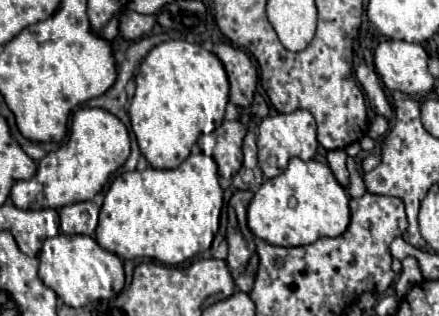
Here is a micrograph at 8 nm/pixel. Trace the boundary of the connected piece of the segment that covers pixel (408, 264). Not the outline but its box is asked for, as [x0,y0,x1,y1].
[394,258,422,298]

